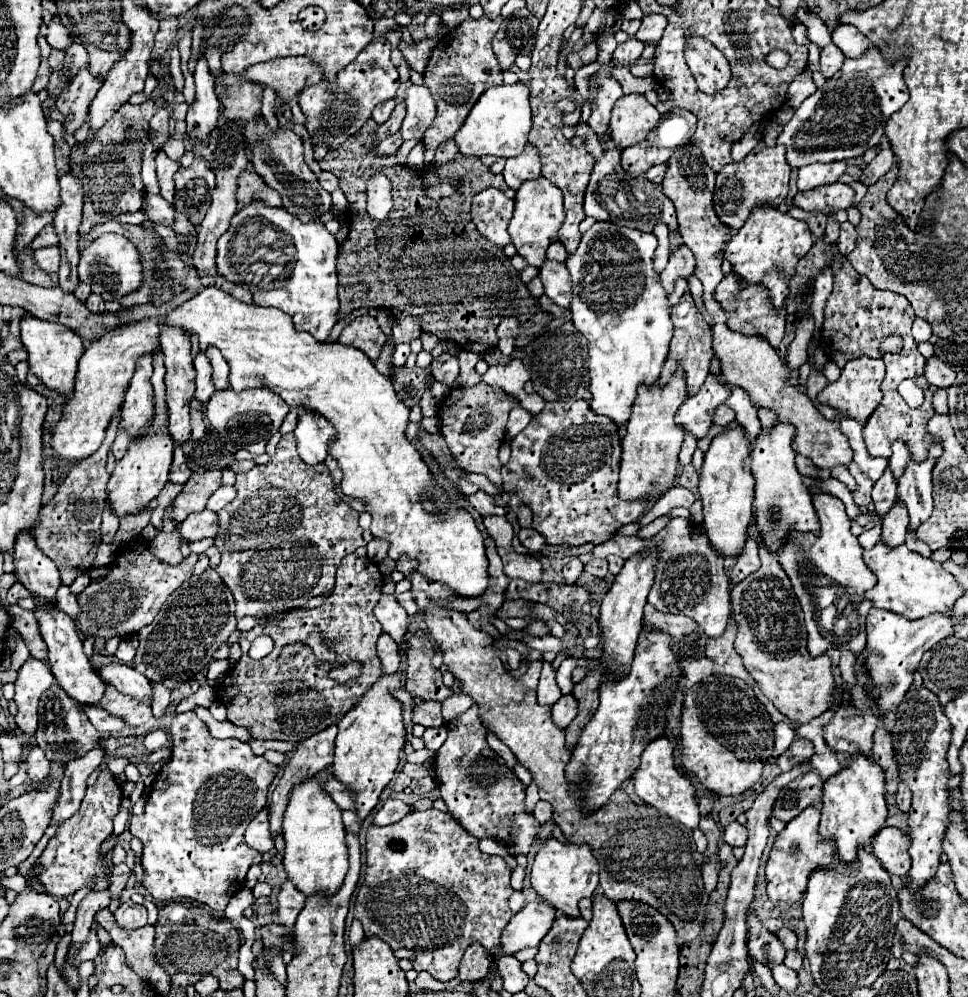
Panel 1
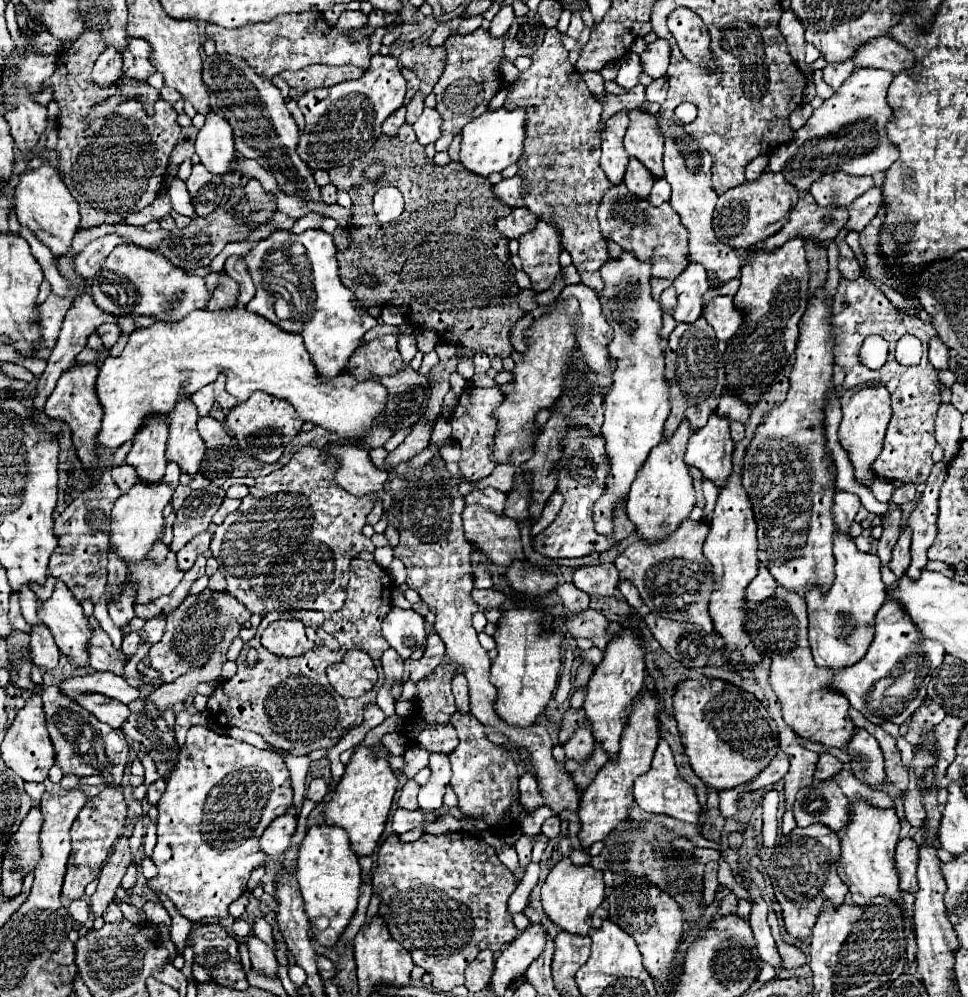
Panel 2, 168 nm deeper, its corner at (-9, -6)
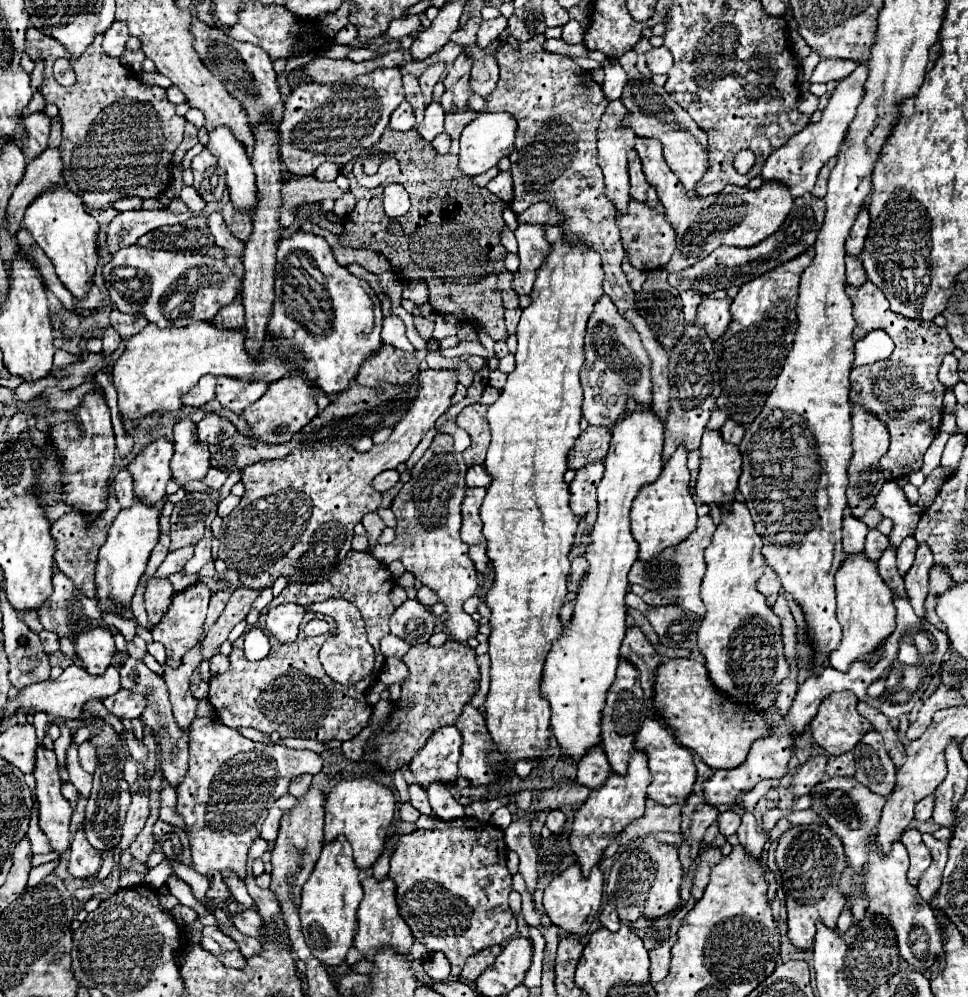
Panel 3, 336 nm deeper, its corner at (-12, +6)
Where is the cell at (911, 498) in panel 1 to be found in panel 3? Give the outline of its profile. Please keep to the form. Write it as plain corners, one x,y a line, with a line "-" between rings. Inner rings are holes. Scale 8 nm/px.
920,546
916,552
916,560
914,566
910,568
910,572
906,574
904,582
906,582
906,592
910,598
910,604
916,612
918,618
926,616
926,608
924,608
924,600
928,596
928,574
932,568
932,552
928,546

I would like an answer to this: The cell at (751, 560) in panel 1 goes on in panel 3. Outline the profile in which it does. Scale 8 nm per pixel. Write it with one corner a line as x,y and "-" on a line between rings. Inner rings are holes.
766,568
766,570
764,570
764,574
762,574
760,582
758,582
758,590
766,596
766,600
768,600
770,604
776,602
778,592
780,592
780,580
776,578
776,574
774,574
772,568

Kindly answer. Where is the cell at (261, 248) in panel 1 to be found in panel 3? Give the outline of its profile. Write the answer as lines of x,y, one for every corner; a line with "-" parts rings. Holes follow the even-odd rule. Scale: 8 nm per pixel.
296,232
296,234
292,234
290,238
286,238
286,240
280,240
278,242
278,264
276,264
276,300
274,300
274,310
272,310
272,318
270,318
270,322
268,322
268,334
270,334
270,338
284,338
284,340
288,340
290,342
290,346
294,348
294,350
300,350
302,354
304,354
304,358
306,360
310,360
312,364
308,364
306,368
304,368
304,374
310,378
310,384
314,384
316,388
320,388
326,396
330,396
330,398
334,398
336,394
340,394
340,392
344,392
348,386
350,386
350,382
358,376
358,368
360,368
360,364
364,364
364,360
366,360
366,356
372,356
374,352
378,352
380,350
380,346
382,346
382,338
380,338
380,332
378,332
378,336
374,334
372,336
372,332
374,332
374,328
376,328
376,324
374,324
374,312
376,312
376,302
378,302
378,298
376,298
376,294
374,294
374,290
370,288
370,284
366,282
366,280
360,280
360,278
356,278
354,274
350,274
344,266
340,266
336,260
334,260
334,256
332,256
332,250
330,250
330,246
328,246
328,242
324,240
324,238
320,238
320,236
314,236
314,234
310,234
310,232

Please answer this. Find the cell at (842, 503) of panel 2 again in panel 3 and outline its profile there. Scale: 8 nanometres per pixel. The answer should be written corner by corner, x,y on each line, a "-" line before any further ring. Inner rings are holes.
846,516
842,522
842,544
844,544
844,554
852,556
856,552
864,552
864,540
868,534
868,528
862,520
854,516

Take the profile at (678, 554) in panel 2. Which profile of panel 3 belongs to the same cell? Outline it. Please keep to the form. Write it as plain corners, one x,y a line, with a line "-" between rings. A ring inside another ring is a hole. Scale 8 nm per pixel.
702,516
698,518
698,528
692,536
688,536
688,540
684,540
678,548
668,548
666,552
662,552
658,558
654,558
652,562
642,564
640,560
632,566
630,570
630,584
640,584
652,592
658,592
666,598
670,598
674,604
678,604
680,608
692,610
698,616
704,616
706,608
700,600
700,584
706,572
706,562
704,562
704,550
706,546
712,542
712,534
714,534
716,526
712,522
710,516

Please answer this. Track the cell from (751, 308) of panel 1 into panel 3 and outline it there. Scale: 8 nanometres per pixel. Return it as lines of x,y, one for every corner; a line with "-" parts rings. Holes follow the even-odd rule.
706,298
700,308
698,308
698,316
694,320
696,326
702,326
708,332
710,340
716,340
724,334
724,330
728,328
732,316
730,316
730,298
724,300
712,300

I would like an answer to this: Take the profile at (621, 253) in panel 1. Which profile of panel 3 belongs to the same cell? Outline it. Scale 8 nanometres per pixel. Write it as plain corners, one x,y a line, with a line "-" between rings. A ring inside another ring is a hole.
628,400
628,416
624,416
612,430
612,442
608,456
604,460
606,472
598,486
598,520
590,534
590,544
586,548
584,558
588,560
588,570
580,580
580,590
576,592
574,612
570,624
564,628
562,636
554,640
552,650
546,658
544,672
542,672
542,696
548,700
552,710
552,732
570,762
578,762
584,754
590,752
592,746
600,746
600,716
606,700
606,692
614,682
618,660
620,660
620,646
626,634
626,604
624,596
628,592
628,572
632,564
638,560
638,544
630,532
630,508
632,500
638,496
644,484
652,484
658,480
662,472
662,434
664,424
650,408
640,408
634,400

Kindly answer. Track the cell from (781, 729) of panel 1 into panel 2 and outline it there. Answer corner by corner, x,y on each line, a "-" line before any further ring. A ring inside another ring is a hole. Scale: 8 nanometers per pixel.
781,752
775,756
775,762
771,762
771,766
765,768
761,772
761,776
757,776
749,786
751,786
751,790
759,790
759,788
765,788
769,784
775,784
787,774
787,770
789,770
789,758
787,758
787,754

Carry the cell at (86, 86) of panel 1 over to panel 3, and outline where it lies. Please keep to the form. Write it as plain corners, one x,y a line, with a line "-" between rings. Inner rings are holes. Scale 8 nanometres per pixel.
114,22
108,32
104,34
104,42
102,42
102,48
108,56
114,56
114,58
120,58
124,48
126,48
126,40
130,38
128,34
128,26
124,22

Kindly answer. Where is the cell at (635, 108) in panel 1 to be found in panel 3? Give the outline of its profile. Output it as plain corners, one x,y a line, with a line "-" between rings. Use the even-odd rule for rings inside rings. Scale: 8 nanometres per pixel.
636,138
636,152
638,152
640,160
642,160
644,176
646,176
648,184
652,188
656,188
656,192
658,192
658,200
664,206
666,220
672,224
672,228
676,228
676,252
674,252
672,260
666,264
668,272
678,272
678,270
684,270
684,268
688,268
688,266
704,260
704,256
712,254
720,244
740,246
740,248
756,246
762,240
766,240
770,234
774,234
782,226
782,222
786,220
786,216
792,210
792,194
780,182
766,182
758,190
748,190
746,186
744,188
740,188
740,186
726,186
722,192
712,194
708,198
688,198
684,186
676,180
674,172
668,170
668,164
664,162
660,144
656,140
652,140
652,138

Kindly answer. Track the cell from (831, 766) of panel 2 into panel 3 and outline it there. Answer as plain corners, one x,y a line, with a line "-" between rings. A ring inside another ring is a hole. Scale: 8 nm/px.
852,752
842,754
842,756
830,756
828,764
826,764
826,774
830,778
834,778
834,776
850,776
852,778
856,774

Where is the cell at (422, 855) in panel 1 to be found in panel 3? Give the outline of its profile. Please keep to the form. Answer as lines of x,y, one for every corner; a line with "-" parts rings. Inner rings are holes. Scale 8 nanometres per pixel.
462,818
462,824
438,820
432,828
402,836
390,858
388,876
398,886
402,918
428,950
446,954
452,976
460,976
468,956
516,934
516,918
508,906
512,874
506,868
506,854
504,832
498,826

